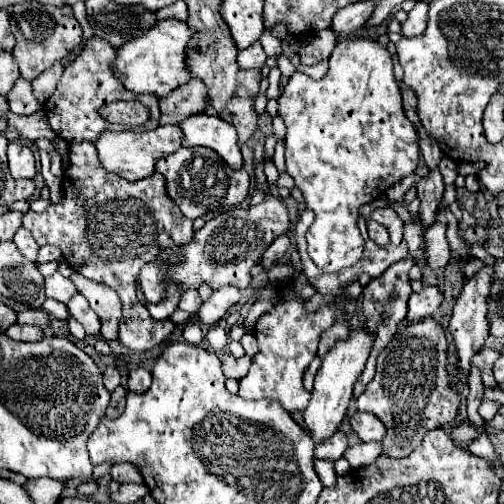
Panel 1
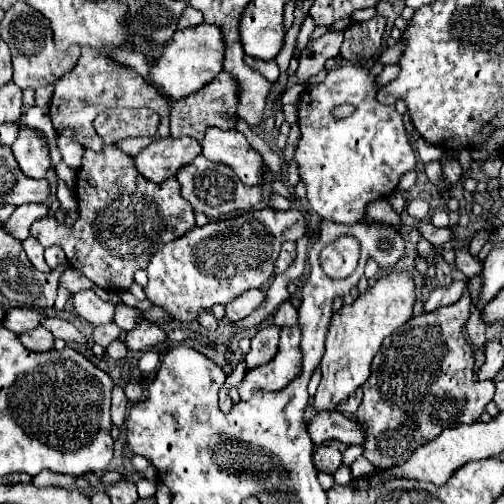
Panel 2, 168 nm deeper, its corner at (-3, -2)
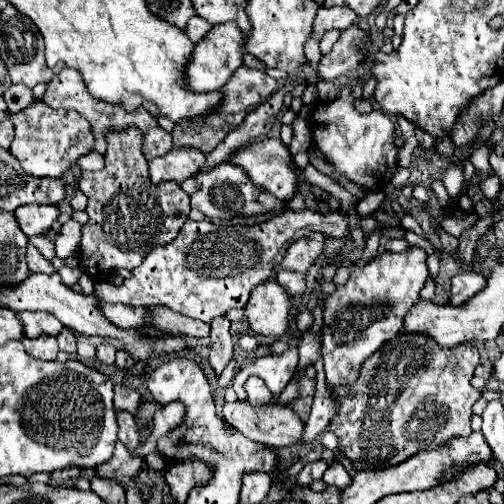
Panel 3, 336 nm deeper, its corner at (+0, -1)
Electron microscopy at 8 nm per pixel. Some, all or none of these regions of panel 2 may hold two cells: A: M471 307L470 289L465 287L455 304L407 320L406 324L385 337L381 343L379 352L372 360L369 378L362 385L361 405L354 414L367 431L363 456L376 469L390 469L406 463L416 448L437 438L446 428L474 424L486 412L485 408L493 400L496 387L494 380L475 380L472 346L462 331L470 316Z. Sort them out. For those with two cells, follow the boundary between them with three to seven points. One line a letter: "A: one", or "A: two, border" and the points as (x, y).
A: one

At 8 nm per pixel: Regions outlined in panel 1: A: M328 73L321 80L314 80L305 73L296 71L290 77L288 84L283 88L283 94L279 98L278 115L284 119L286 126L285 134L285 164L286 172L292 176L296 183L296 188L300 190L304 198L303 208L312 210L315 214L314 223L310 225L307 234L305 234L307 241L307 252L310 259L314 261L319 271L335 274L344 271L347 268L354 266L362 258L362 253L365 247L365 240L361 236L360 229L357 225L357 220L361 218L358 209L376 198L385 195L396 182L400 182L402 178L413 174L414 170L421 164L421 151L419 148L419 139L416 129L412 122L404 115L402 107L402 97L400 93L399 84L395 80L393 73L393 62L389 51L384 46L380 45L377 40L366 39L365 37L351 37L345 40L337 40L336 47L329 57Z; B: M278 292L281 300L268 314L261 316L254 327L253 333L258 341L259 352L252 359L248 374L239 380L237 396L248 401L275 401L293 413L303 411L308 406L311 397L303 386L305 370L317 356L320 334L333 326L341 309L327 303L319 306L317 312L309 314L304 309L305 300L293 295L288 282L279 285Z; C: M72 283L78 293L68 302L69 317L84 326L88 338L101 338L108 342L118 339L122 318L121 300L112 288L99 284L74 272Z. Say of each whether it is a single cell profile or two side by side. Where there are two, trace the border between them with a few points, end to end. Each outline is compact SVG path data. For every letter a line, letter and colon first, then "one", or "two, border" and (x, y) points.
A: one
B: one
C: two, border (78, 293), (89, 303), (89, 307), (99, 319), (99, 336)

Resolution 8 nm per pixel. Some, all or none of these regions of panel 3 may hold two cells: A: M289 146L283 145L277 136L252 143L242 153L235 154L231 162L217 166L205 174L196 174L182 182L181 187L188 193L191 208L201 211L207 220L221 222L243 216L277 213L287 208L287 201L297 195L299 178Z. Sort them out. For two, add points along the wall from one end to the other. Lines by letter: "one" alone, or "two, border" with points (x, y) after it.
A: two, border (230, 162), (241, 166), (259, 187), (265, 188), (286, 202)

